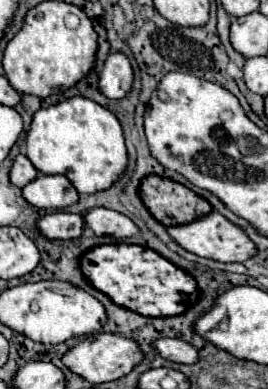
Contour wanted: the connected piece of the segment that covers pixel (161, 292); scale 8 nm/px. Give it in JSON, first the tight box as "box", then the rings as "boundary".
{"box":[81,244,199,316],"boundary":[[[103,244],[81,256],[81,272],[89,284],[107,294],[113,304],[133,310],[141,316],[177,316],[185,312],[199,296],[195,280],[155,250],[135,244]]]}

